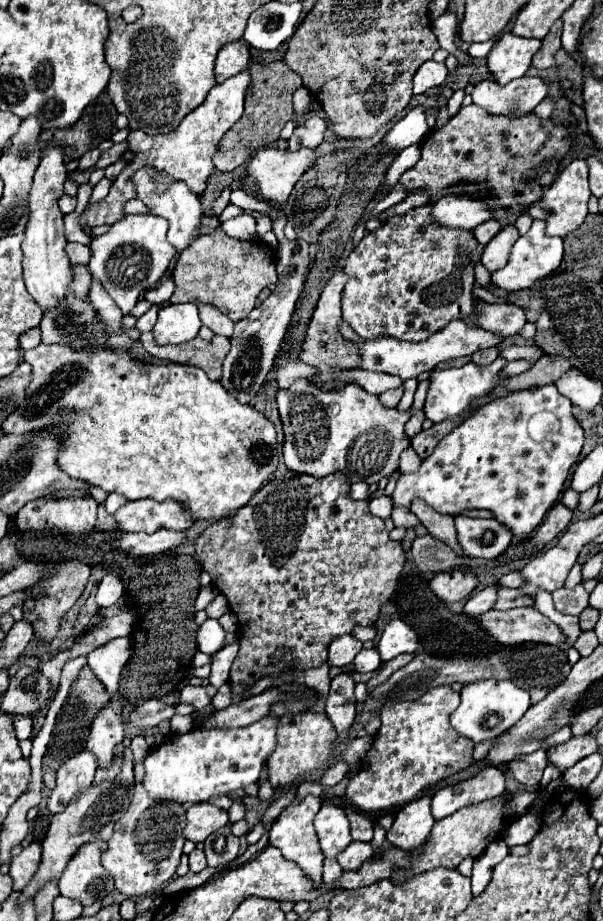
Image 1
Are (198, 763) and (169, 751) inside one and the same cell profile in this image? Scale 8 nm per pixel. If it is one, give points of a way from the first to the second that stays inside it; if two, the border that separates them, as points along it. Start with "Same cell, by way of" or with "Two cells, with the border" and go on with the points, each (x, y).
Same cell, by way of (181, 767)

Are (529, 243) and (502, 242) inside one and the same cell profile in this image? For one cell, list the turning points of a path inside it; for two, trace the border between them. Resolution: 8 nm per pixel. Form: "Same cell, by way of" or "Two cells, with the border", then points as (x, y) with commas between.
Two cells, with the border (491, 273), (504, 268), (505, 263), (508, 263), (509, 253), (514, 242), (521, 236)

